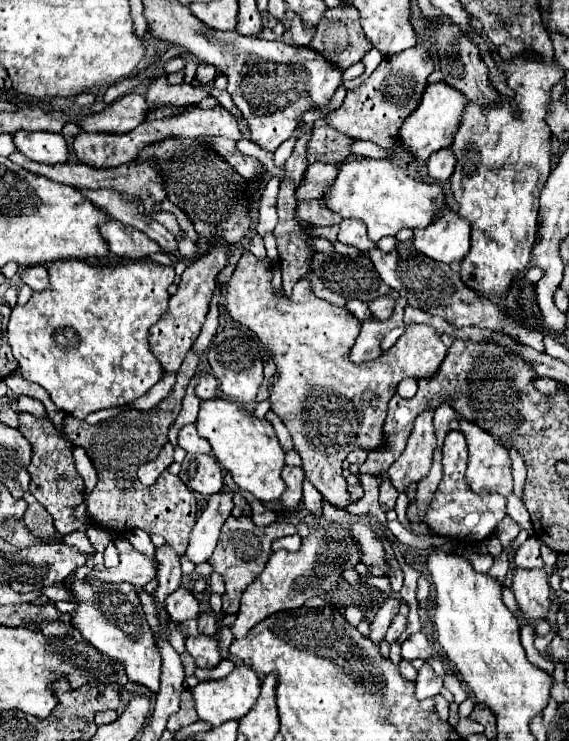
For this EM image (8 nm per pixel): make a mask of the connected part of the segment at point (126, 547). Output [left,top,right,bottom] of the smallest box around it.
[66,539,158,588]

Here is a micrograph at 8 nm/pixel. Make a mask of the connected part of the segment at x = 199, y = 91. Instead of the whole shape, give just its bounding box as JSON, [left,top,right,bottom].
[146,74,208,108]

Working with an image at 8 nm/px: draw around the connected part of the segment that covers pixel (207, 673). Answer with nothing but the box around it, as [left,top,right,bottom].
[194,660,234,680]

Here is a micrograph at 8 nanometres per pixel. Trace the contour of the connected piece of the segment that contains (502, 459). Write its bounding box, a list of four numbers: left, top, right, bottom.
[460,420,512,496]

